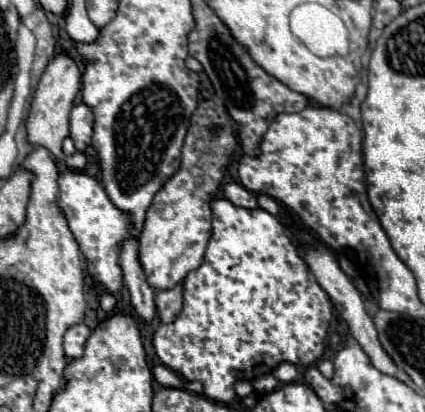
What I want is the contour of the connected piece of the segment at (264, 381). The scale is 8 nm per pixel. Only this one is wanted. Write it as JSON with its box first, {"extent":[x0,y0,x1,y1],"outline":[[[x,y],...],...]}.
{"extent":[253,375,279,395],"outline":[[[261,375],[259,379],[253,381],[253,387],[255,387],[257,393],[263,393],[265,395],[265,393],[271,393],[277,387],[277,383],[279,381],[273,375]]]}

